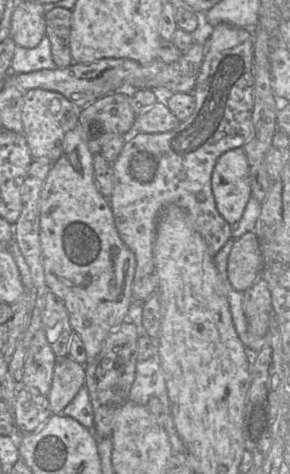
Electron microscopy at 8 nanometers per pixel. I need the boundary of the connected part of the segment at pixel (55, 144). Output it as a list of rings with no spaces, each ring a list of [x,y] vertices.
[[[41,88],[26,91],[22,105],[23,134],[33,159],[48,158],[52,162],[59,159],[65,135],[78,124],[80,112],[80,107],[59,92]]]

